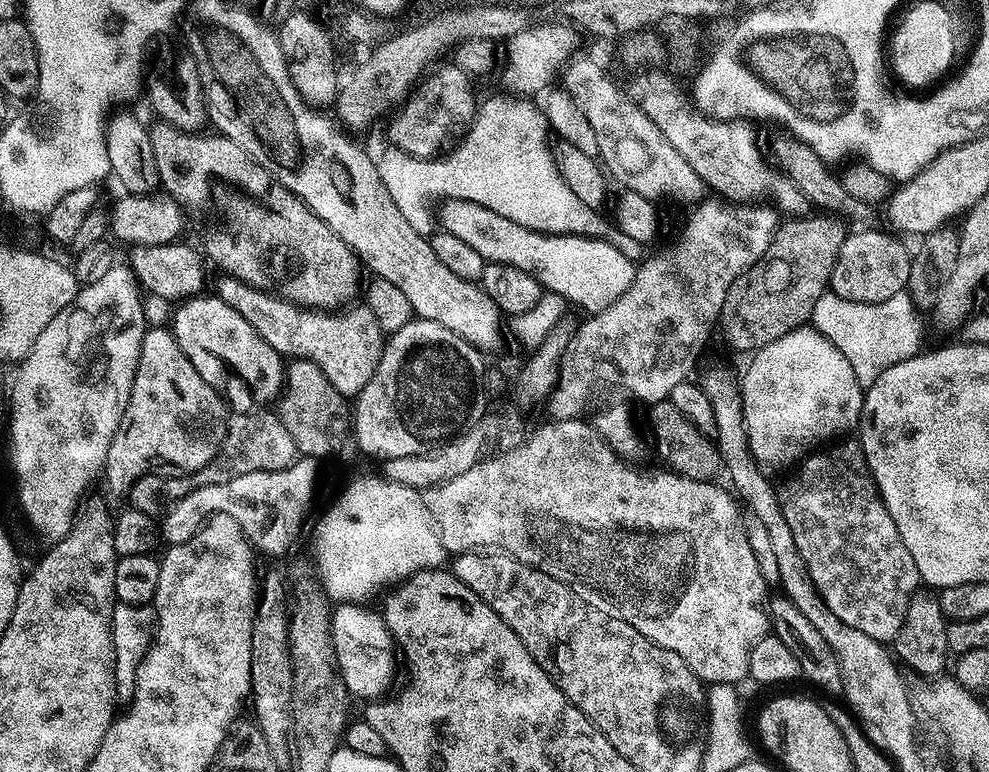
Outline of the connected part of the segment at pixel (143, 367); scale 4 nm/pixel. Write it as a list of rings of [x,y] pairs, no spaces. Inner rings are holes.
[[[149,327],[142,338],[138,370],[134,374],[134,386],[130,390],[126,414],[122,414],[114,442],[110,442],[110,454],[106,454],[103,483],[108,483],[114,495],[124,498],[130,486],[134,486],[134,482],[144,475],[181,477],[206,467],[223,446],[224,436],[228,433],[230,412],[224,409],[224,400],[220,395],[217,389],[208,385],[202,374],[198,374],[198,370],[194,370],[194,362],[182,354],[182,346],[178,346],[167,327]]]

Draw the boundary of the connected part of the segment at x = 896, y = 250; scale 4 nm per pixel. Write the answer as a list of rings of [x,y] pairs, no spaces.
[[[875,230],[864,234],[848,233],[832,271],[830,291],[835,296],[841,296],[850,302],[877,304],[886,302],[894,298],[894,294],[907,289],[914,256],[911,251],[908,253],[908,248],[900,241],[903,239],[899,235],[888,232]]]

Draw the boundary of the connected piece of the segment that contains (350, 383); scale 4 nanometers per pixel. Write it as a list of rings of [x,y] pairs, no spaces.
[[[227,274],[219,277],[214,288],[215,295],[219,296],[230,310],[236,310],[254,326],[254,330],[274,350],[284,358],[309,360],[314,362],[334,382],[338,391],[349,398],[355,398],[374,378],[374,370],[378,370],[378,362],[384,353],[386,334],[374,322],[374,314],[370,314],[367,303],[356,302],[343,310],[317,310],[301,308],[291,300],[284,299],[253,284],[242,282]]]

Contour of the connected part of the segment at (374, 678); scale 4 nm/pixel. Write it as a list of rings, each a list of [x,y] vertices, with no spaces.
[[[340,602],[332,609],[332,645],[336,655],[336,668],[349,697],[361,696],[367,702],[383,697],[389,691],[392,663],[397,663],[394,641],[379,611],[371,612],[360,602]]]

